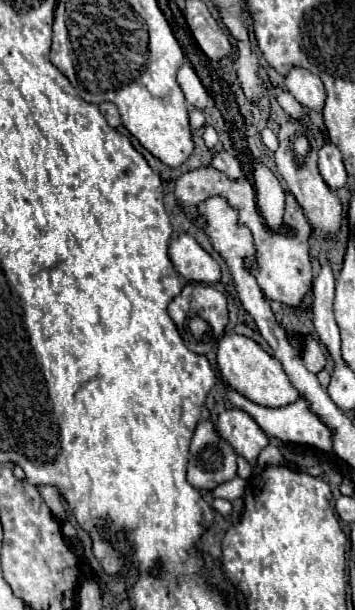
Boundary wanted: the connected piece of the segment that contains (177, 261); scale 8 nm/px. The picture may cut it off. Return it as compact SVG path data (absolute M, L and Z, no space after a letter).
M181 234L169 244L169 258L175 270L195 284L215 284L221 278L219 264L195 242L193 236Z

